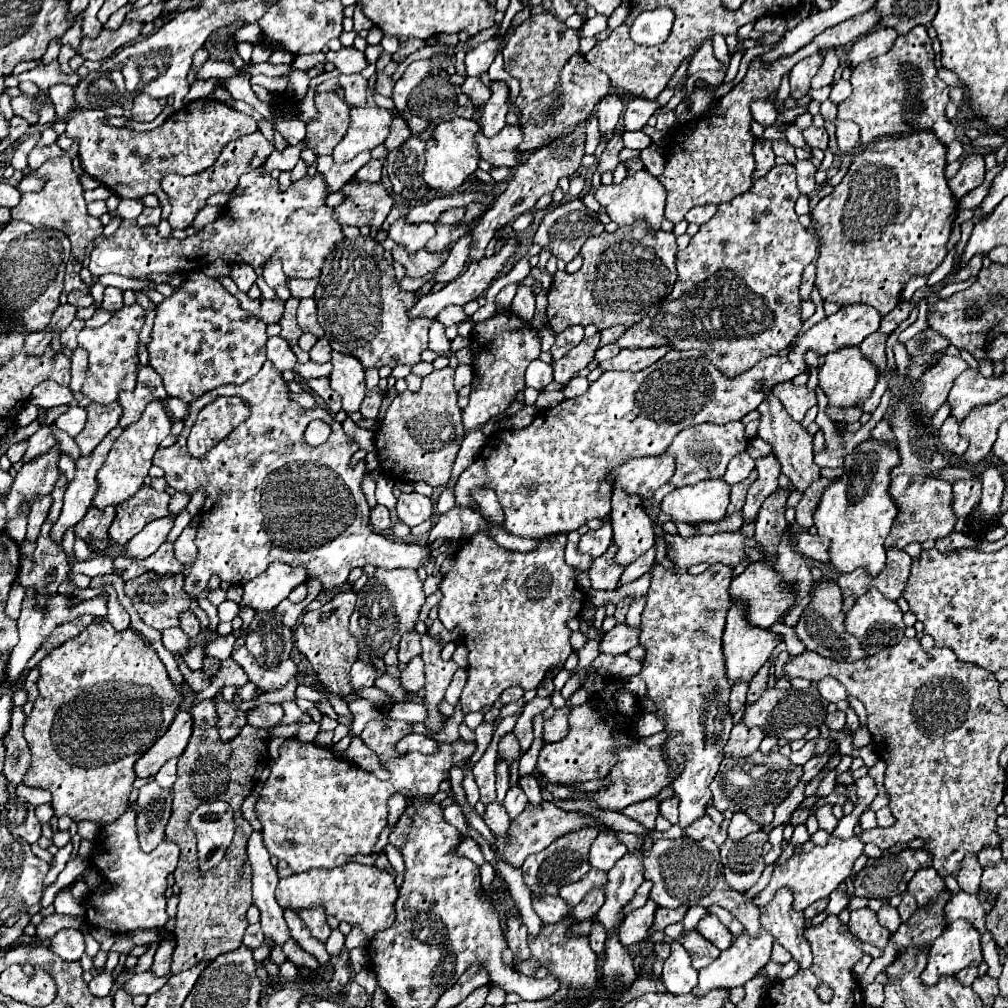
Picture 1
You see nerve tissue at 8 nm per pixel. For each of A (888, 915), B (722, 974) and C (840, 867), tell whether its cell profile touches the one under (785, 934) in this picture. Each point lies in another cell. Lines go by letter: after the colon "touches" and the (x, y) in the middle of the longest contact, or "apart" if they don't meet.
A: apart
B: touches (769, 933)
C: touches (792, 899)

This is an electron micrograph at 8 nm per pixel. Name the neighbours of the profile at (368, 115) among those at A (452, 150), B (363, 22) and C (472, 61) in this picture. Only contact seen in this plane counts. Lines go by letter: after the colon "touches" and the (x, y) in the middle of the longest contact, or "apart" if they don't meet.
A: apart
B: apart
C: apart

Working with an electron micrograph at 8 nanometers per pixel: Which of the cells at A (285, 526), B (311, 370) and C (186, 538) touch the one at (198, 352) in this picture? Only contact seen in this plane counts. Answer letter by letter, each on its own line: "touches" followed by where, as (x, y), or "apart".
A: touches (229, 384)
B: apart
C: apart

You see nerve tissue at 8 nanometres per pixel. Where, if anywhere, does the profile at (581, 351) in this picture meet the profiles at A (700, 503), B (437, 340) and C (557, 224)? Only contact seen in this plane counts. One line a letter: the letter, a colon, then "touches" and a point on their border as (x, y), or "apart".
A: apart
B: apart
C: apart

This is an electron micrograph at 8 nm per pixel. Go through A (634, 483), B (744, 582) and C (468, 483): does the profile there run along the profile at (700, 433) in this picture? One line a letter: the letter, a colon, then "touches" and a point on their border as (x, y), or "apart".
A: touches (674, 463)
B: apart
C: touches (697, 425)

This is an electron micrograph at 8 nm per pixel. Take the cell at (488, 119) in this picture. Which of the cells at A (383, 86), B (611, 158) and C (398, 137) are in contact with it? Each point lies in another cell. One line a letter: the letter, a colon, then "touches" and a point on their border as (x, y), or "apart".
A: apart
B: apart
C: apart

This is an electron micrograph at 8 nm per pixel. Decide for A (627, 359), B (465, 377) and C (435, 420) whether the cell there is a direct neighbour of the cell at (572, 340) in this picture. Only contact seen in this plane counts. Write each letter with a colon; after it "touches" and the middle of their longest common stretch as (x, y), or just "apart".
A: apart
B: apart
C: apart

